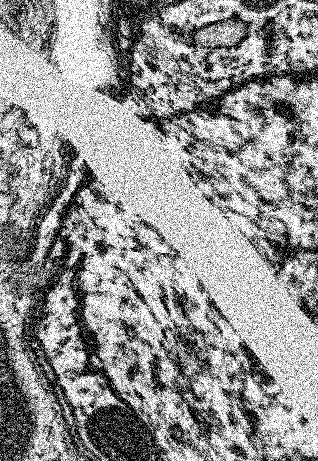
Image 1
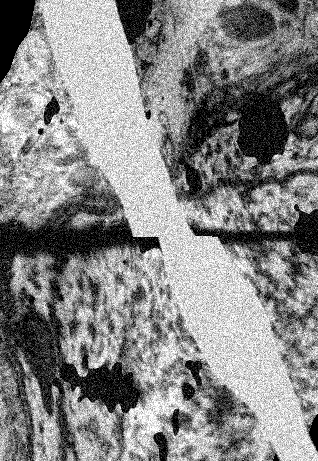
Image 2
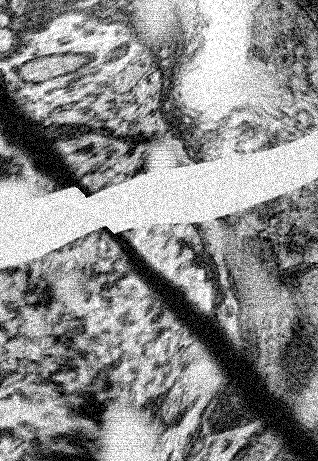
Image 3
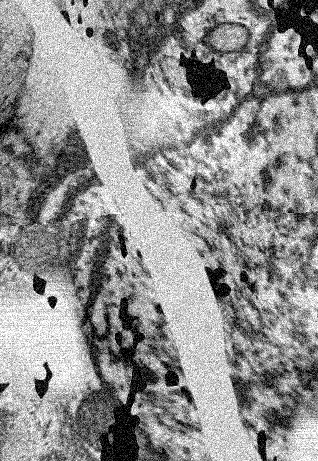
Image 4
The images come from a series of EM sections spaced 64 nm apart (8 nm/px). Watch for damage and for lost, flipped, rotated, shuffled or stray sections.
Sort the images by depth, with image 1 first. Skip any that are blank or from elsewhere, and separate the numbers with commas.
1, 3, 4, 2

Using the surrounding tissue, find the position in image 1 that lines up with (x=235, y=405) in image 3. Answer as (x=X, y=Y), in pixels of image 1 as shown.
(x=132, y=446)

